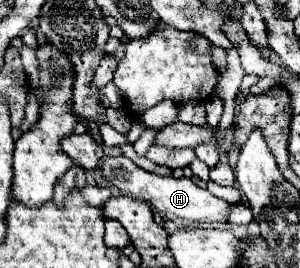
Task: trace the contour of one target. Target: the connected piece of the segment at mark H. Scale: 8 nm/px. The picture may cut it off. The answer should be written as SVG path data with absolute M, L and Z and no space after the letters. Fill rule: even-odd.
M123 155L121 157L103 157L103 175L121 193L133 195L133 197L153 205L165 219L179 223L179 225L185 225L185 227L197 227L203 223L227 223L227 217L233 209L231 203L217 199L207 189L197 187L187 177L175 179L175 177L161 177L161 175L143 171L131 159L127 159Z

